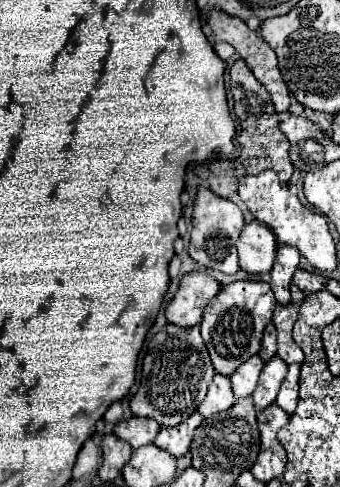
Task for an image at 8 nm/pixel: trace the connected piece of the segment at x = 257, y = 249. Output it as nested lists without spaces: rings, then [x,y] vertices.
[[[253,220],[241,232],[237,252],[241,270],[245,270],[247,274],[265,274],[273,268],[277,254],[277,240],[265,224]]]

